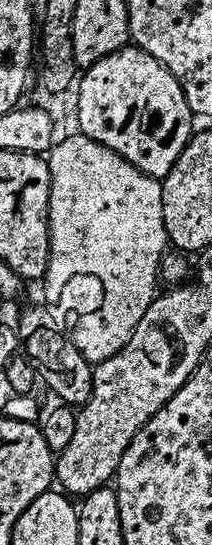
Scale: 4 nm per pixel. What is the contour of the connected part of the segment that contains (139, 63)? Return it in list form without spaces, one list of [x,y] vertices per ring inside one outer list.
[[[124,47],[86,66],[77,81],[78,132],[117,151],[133,167],[164,178],[193,132],[193,114],[177,79],[160,61],[138,47]]]

